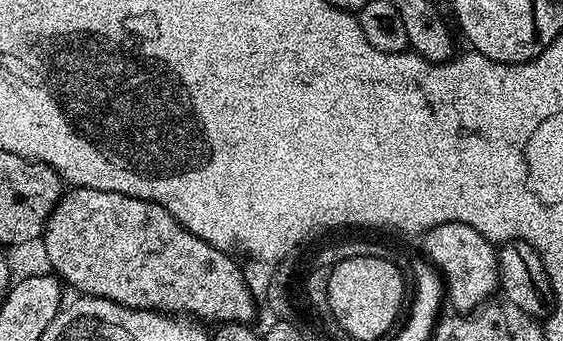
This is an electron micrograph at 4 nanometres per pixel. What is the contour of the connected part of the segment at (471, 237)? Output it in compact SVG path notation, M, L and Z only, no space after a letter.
M441 221L437 227L422 234L423 249L427 261L441 274L445 282L445 293L451 297L451 305L456 314L471 313L481 305L486 305L499 289L499 255L496 246L481 231L473 231L465 223Z

